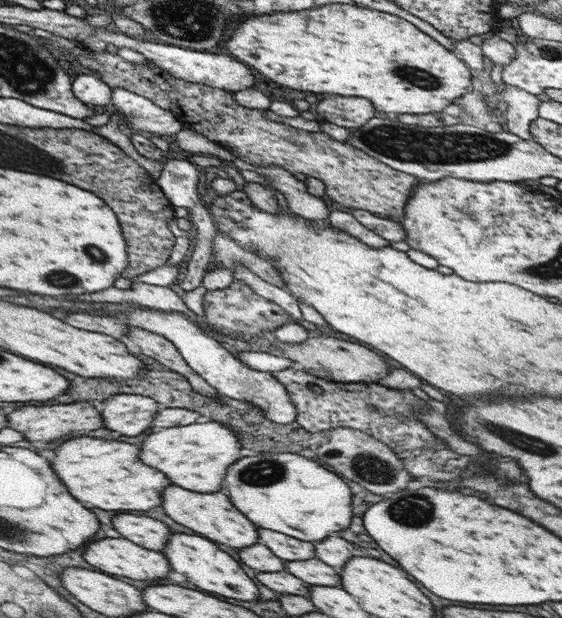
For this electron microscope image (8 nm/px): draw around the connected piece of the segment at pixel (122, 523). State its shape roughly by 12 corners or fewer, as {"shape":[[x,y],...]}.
{"shape":[[117,515],[121,537],[155,551],[171,533],[161,521],[141,515]]}

